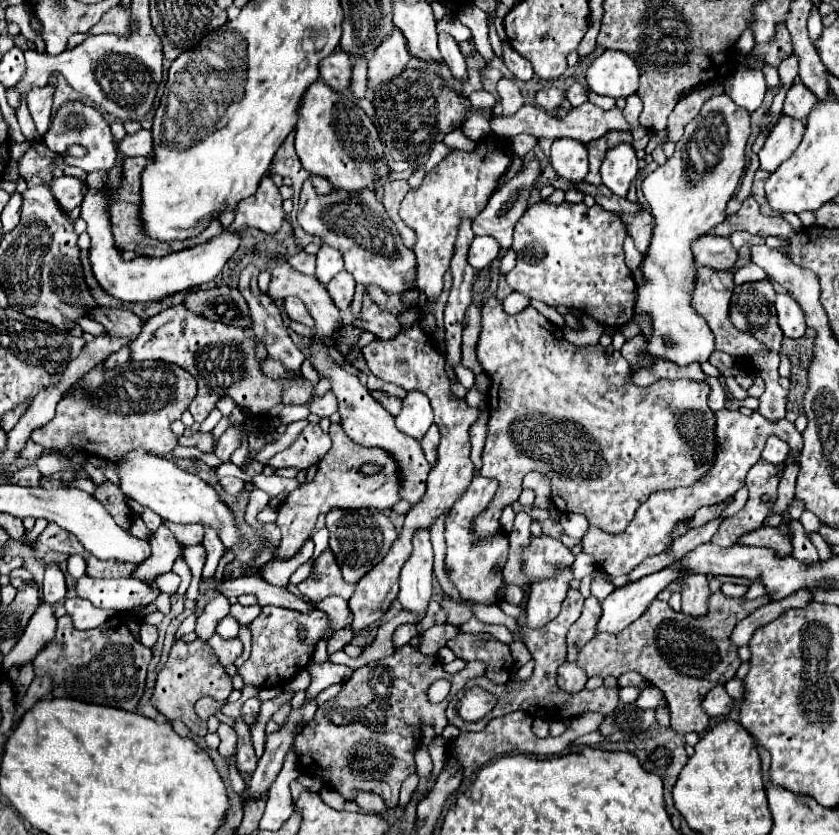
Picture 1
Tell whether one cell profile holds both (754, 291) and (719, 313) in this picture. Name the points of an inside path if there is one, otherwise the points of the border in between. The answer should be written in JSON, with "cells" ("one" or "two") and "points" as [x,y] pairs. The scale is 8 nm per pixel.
{"cells":"two","points":[[736,285],[730,299],[731,322],[735,325],[735,328],[743,332],[750,332],[758,341],[765,344],[768,351]]}

